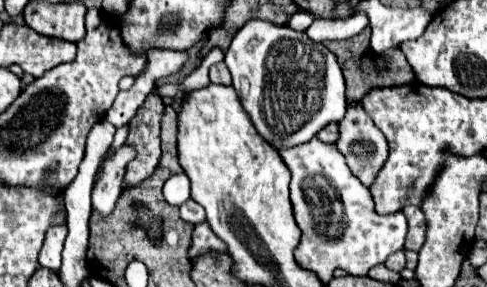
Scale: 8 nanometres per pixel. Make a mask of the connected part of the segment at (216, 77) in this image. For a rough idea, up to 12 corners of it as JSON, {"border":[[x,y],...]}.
{"border":[[224,61],[210,67],[210,81],[218,85],[232,83]]}

